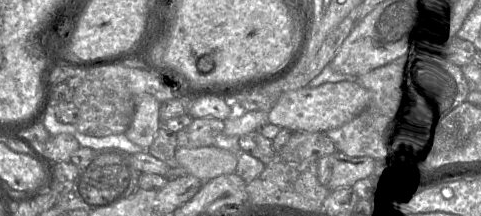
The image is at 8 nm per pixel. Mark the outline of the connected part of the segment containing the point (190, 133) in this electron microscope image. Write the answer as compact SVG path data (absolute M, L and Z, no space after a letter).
M214 117L194 118L191 124L176 133L177 146L197 148L212 145L223 129L224 120Z

